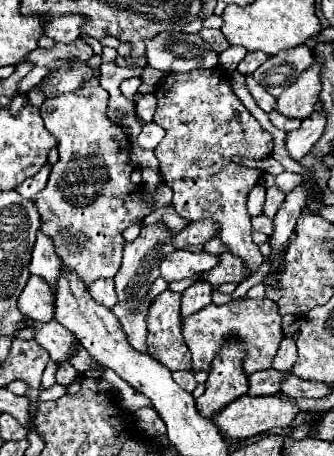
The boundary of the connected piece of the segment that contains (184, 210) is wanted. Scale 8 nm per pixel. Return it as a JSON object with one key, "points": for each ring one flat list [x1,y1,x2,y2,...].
{"points":[[220,67,196,69,192,73,168,73,156,91,156,99,158,99,158,107,154,113,154,123,166,129,166,135,160,141,160,145,154,149,154,153,156,153,156,159,160,161,160,173,164,177,164,183,174,191,172,205,176,213,188,221,202,221,202,219,216,221,220,225,218,237,228,245,228,251,242,257,250,271,258,269,264,257,258,251,258,245,250,237,252,217,246,211,246,197,250,189,258,183,262,171,236,165,232,163,230,157,240,155,250,159,264,159,272,153,274,137,248,113,242,101,234,95,230,77]]}

